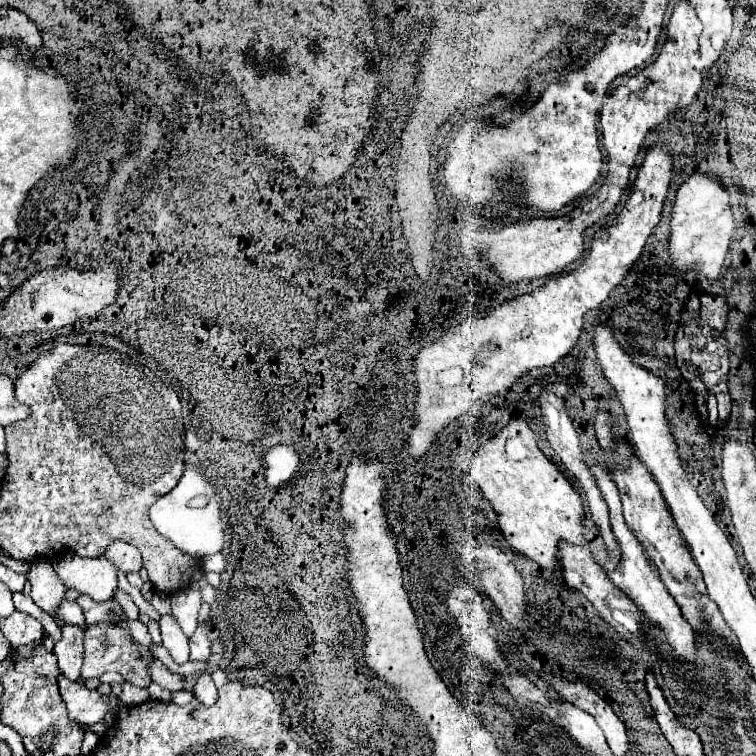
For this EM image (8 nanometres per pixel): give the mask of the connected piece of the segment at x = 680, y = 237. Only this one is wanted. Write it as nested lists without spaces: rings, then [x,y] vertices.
[[[696,172],[692,174],[676,192],[676,204],[672,210],[670,218],[670,246],[668,252],[672,256],[672,262],[678,272],[686,272],[688,266],[698,266],[702,274],[710,280],[716,280],[724,268],[724,256],[728,254],[728,246],[732,242],[732,232],[734,232],[734,214],[732,214],[732,204],[730,196],[722,186],[722,180],[716,172]]]

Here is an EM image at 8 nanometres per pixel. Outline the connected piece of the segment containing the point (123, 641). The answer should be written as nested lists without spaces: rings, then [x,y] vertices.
[[[88,626],[84,630],[84,666],[82,666],[82,678],[100,678],[104,672],[120,672],[124,676],[124,680],[128,680],[134,686],[140,688],[148,688],[148,684],[152,682],[150,678],[150,660],[152,660],[152,650],[138,644],[130,632],[126,632],[120,626]]]

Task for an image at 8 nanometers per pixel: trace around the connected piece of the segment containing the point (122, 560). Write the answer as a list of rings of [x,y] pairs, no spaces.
[[[114,542],[110,548],[102,554],[108,560],[114,560],[114,566],[122,572],[140,572],[142,568],[142,554],[136,546],[130,546],[126,542]]]

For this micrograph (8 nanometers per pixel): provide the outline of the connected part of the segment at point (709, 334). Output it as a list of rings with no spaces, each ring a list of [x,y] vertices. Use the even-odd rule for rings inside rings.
[[[700,294],[700,310],[692,312],[688,308],[680,314],[680,328],[676,332],[676,360],[678,368],[682,370],[682,376],[690,382],[690,388],[698,404],[698,412],[702,416],[702,422],[706,424],[706,402],[708,396],[716,396],[718,408],[720,408],[720,422],[724,422],[730,414],[730,396],[728,396],[728,342],[724,336],[726,320],[728,320],[728,302],[724,296],[718,294]],[[690,364],[696,366],[696,370],[690,370]]]

